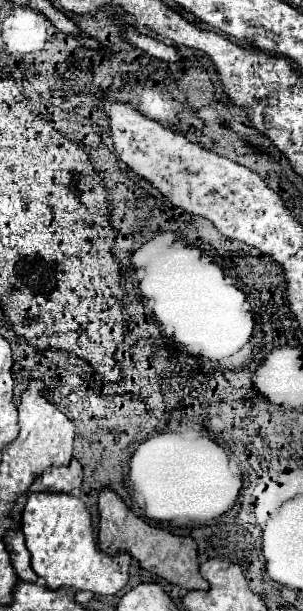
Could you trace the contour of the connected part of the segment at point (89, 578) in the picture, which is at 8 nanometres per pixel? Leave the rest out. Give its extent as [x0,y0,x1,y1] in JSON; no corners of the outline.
[23,493,131,595]

